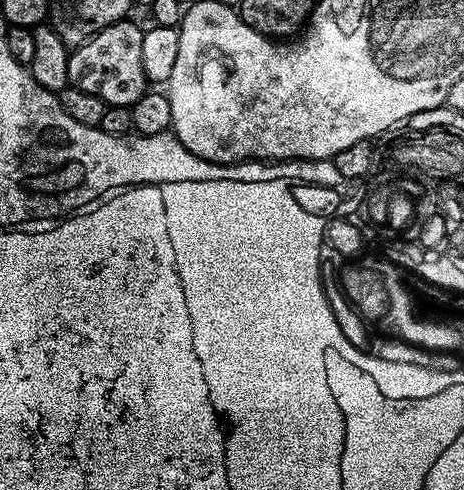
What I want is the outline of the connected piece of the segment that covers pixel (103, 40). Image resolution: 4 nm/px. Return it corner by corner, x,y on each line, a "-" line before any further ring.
122,20
103,28
69,55
69,85
99,96
106,106
131,108
147,92
147,79
141,63
145,30
129,21

